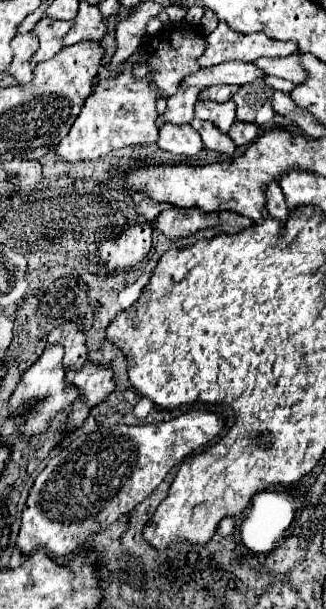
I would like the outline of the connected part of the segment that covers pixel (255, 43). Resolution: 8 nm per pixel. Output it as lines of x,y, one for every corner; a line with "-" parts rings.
220,23
214,33
206,35
206,41
208,41
208,47
206,47
204,55
198,59
200,67
220,65
224,61
256,61
260,57
288,57
288,55
298,51
298,43
294,43
294,41
282,43
282,41
276,41
276,39
268,37
266,33
248,33
248,35
244,35
244,33
238,33
238,31
230,29
228,23

